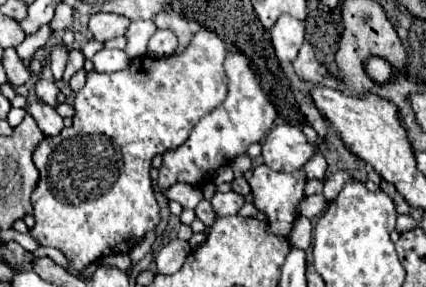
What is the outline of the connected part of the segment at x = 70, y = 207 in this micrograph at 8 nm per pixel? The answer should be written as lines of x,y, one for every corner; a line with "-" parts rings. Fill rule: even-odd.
201,29
179,57
151,59
149,55
141,55
135,57
125,71
91,71
85,87
75,95
73,125
55,137
45,137
33,153
33,163
39,169
39,183
31,193
35,225
29,229
29,235
43,247
59,249
77,271
83,271
89,263
105,255
129,253
147,231
153,231
161,215
151,189
151,161
155,155
163,155
183,145
199,119
225,101
225,55
227,49
219,35

